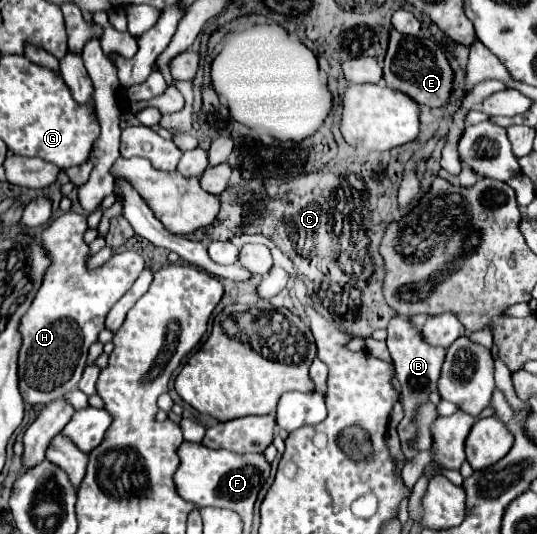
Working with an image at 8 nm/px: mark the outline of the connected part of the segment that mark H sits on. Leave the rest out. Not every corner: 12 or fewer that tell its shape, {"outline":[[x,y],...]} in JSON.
{"outline":[[84,215],[42,233],[50,257],[20,319],[32,407],[78,385],[108,311],[144,259],[86,269]]}

